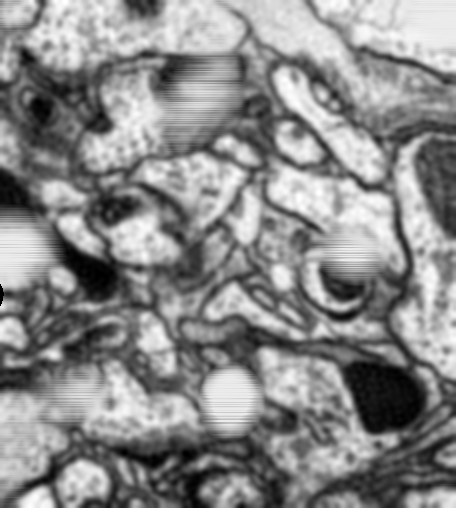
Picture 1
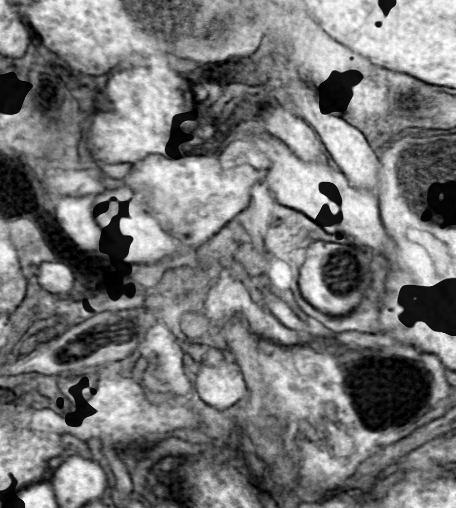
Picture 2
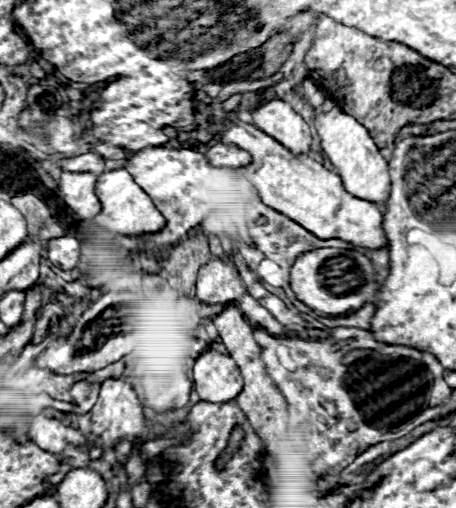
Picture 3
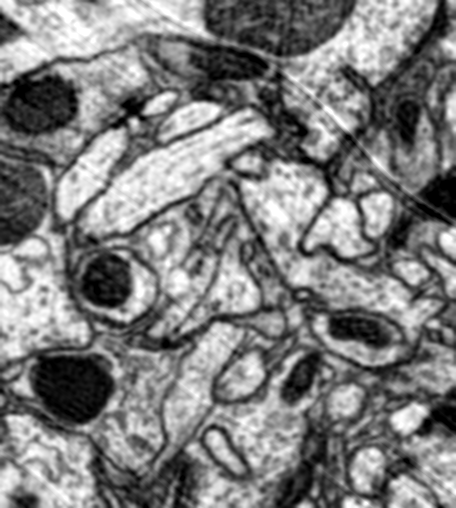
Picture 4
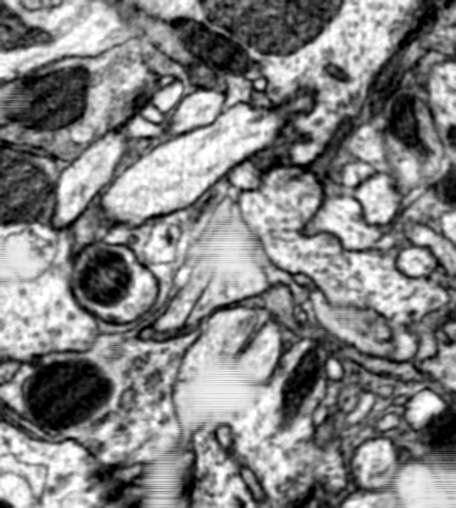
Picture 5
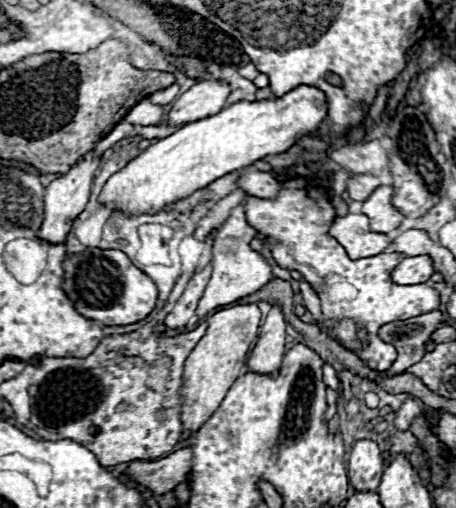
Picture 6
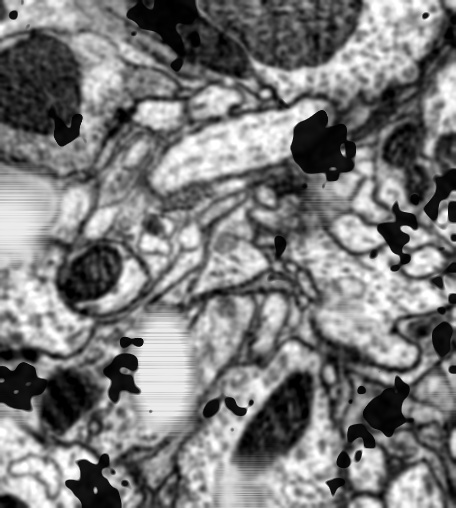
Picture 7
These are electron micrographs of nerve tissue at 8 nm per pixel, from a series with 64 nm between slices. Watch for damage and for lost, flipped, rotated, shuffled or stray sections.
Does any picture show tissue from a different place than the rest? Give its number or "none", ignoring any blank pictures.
none

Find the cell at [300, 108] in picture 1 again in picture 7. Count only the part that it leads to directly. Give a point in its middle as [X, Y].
[76, 203]

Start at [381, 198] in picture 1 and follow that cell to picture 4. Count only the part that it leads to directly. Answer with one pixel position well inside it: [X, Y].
[173, 172]

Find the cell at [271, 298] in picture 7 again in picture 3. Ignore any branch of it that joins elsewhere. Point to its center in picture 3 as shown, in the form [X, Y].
[214, 377]

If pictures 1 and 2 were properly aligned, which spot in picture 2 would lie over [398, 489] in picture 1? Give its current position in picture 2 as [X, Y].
[397, 485]

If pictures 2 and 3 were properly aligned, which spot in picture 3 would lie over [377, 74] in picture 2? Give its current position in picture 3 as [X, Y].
[381, 54]

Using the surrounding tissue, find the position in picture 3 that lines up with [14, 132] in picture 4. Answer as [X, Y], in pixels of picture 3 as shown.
[436, 113]

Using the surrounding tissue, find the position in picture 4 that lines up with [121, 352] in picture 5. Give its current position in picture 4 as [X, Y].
[117, 353]

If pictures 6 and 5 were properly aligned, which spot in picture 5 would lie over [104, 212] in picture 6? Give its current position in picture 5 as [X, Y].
[115, 205]

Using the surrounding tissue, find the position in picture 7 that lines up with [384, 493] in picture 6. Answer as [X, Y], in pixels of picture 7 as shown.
[392, 504]

